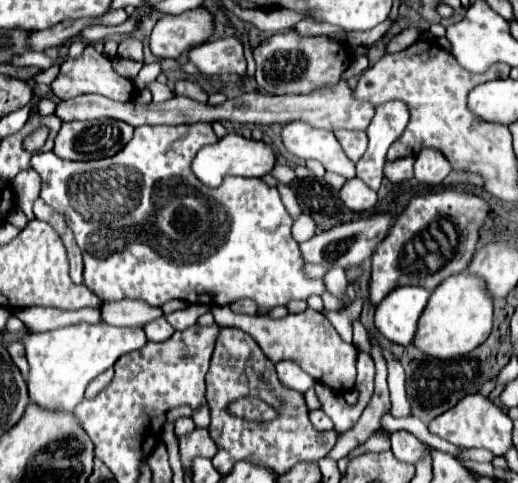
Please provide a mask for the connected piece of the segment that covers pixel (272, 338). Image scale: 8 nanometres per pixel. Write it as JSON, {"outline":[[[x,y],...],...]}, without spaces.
{"outline":[[[224,305],[224,307],[212,307],[212,315],[218,325],[238,327],[238,329],[244,329],[248,335],[252,335],[256,343],[260,345],[260,349],[264,351],[264,355],[272,363],[292,361],[302,371],[312,375],[318,383],[324,383],[338,393],[350,391],[354,387],[358,351],[354,345],[348,345],[340,339],[336,329],[330,325],[330,321],[322,313],[314,309],[306,309],[298,315],[270,319],[270,317],[260,317],[260,315],[240,315]]]}

